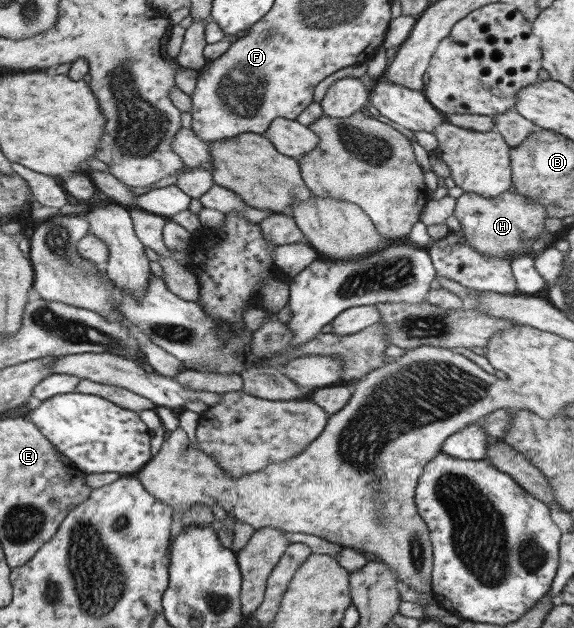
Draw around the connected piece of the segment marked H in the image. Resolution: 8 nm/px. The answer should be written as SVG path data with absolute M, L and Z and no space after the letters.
M507 190L495 198L463 193L455 199L452 215L458 220L462 230L461 236L463 236L465 242L469 243L471 248L487 256L505 257L509 260L516 255L529 254L531 239L545 229L543 226L543 221L546 218L545 209L538 204L526 202L526 199L519 195L517 191L512 194Z

